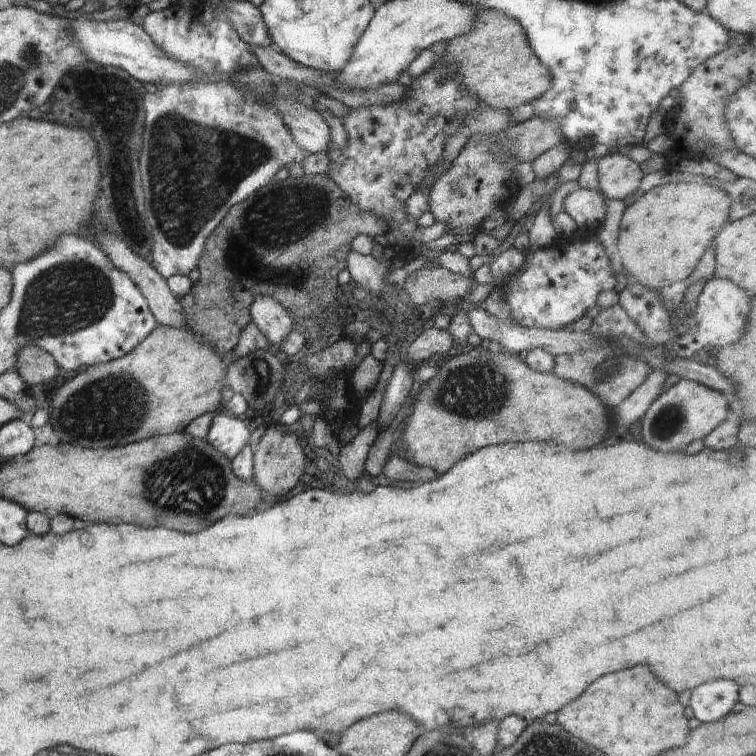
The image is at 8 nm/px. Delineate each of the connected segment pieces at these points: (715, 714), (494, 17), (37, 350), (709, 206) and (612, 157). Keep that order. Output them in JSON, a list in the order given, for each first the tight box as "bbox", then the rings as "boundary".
[{"bbox":[690,680,739,724],"boundary":[[[732,680],[706,682],[692,690],[690,708],[694,716],[704,724],[712,724],[724,718],[739,701],[738,684]]]},{"bbox":[436,10,552,109],"boundary":[[[496,10],[476,12],[472,30],[451,40],[436,63],[454,68],[454,80],[458,80],[458,84],[462,84],[482,105],[492,108],[516,109],[540,98],[552,86],[552,74],[530,48],[522,26]]]},{"bbox":[14,345,60,388],"boundary":[[[28,345],[18,350],[14,370],[28,386],[35,388],[40,384],[54,381],[60,368],[48,352],[39,346]]]},{"bbox":[618,183,730,290],"boundary":[[[665,183],[663,185],[658,185],[643,193],[638,197],[635,202],[627,206],[622,214],[622,221],[620,222],[620,234],[618,234],[618,248],[621,255],[621,260],[624,268],[640,282],[640,285],[648,287],[649,289],[655,290],[672,290],[676,286],[676,283],[682,283],[683,281],[692,274],[692,271],[698,265],[700,258],[705,254],[705,252],[712,246],[714,242],[714,236],[728,224],[728,212],[730,212],[730,198],[729,194],[724,192],[722,188],[719,188],[715,184],[699,184],[699,183]]]},{"bbox":[599,152,643,200],"boundary":[[[619,152],[599,157],[599,189],[612,200],[623,200],[640,188],[643,172],[640,165]]]}]

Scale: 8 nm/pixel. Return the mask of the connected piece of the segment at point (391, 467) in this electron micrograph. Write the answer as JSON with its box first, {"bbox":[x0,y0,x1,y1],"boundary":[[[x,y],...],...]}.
{"bbox":[383,456,439,482],"boundary":[[[398,456],[386,458],[383,473],[394,482],[430,482],[436,480],[439,474],[428,467],[418,466],[410,460]]]}

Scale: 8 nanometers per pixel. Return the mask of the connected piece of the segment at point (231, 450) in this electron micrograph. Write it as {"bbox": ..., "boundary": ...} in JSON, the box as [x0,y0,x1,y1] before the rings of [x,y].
{"bbox":[205,412,250,461],"boundary":[[[217,412],[205,439],[214,450],[231,461],[249,444],[250,434],[243,418],[234,417],[228,412]]]}

